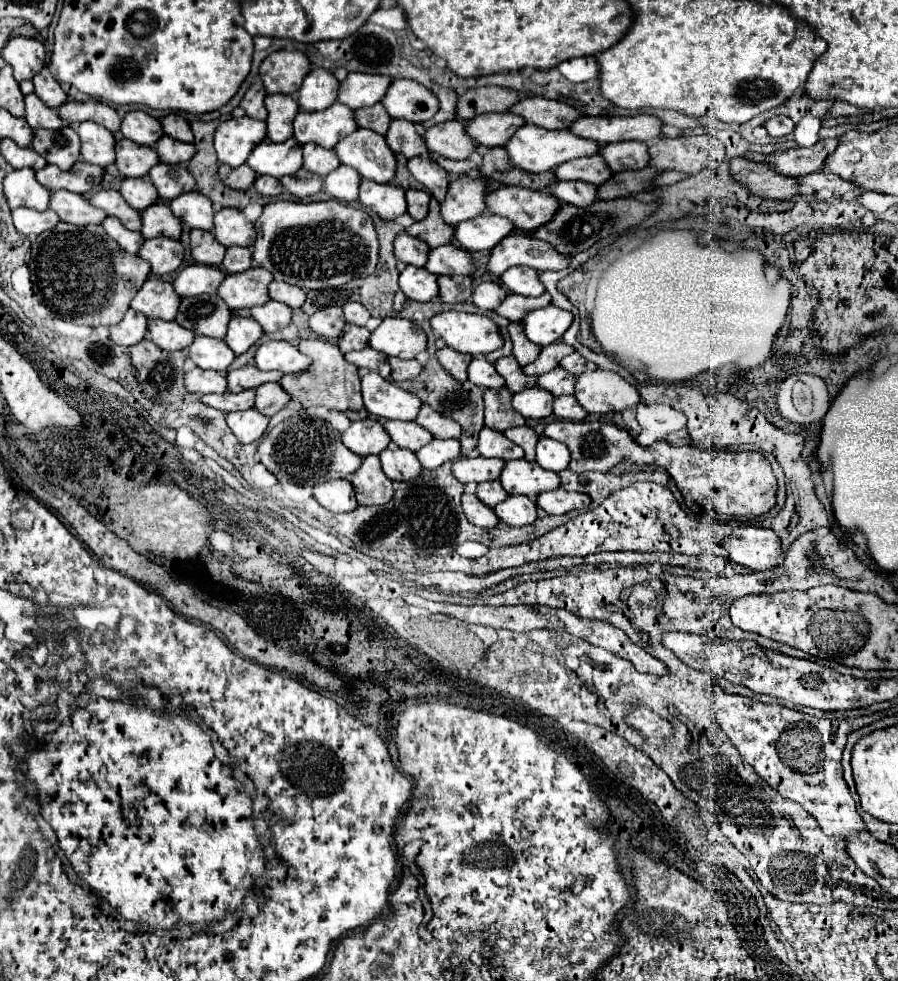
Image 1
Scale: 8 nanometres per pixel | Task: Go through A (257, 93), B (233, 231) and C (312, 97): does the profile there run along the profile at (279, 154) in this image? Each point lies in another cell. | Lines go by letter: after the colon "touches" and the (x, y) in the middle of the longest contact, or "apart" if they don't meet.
A: apart
B: apart
C: apart

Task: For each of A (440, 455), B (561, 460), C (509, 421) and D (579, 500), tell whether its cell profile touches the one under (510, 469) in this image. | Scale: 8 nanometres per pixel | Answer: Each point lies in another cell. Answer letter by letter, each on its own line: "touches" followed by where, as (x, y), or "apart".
A: apart
B: touches (544, 468)
C: apart
D: touches (546, 491)

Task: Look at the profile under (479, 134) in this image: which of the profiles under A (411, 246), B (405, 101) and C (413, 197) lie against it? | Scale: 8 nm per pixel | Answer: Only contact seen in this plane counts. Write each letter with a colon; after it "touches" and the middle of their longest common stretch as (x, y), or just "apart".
A: apart
B: apart
C: apart

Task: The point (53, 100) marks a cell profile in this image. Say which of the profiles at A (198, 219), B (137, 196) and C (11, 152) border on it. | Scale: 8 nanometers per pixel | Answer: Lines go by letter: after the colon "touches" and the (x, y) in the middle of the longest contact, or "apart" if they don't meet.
A: apart
B: apart
C: apart

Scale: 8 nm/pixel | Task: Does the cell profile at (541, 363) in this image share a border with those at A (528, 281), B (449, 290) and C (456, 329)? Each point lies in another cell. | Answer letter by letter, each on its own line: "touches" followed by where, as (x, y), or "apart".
A: apart
B: apart
C: apart

